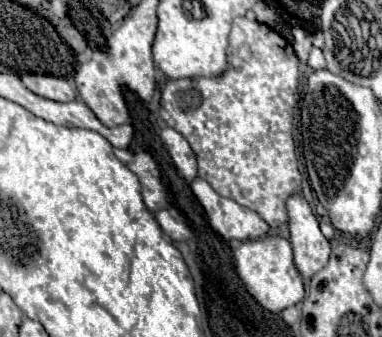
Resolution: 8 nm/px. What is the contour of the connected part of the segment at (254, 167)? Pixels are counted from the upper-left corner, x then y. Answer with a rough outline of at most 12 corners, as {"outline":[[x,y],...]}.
{"outline":[[233,20],[219,78],[169,80],[161,118],[199,176],[271,228],[301,190],[299,60]]}

